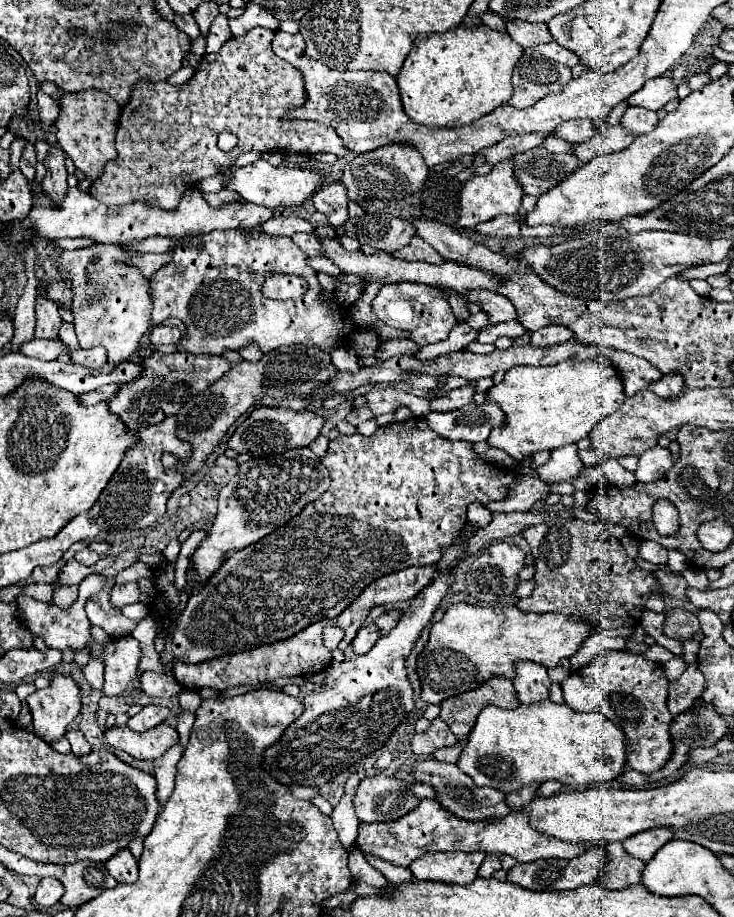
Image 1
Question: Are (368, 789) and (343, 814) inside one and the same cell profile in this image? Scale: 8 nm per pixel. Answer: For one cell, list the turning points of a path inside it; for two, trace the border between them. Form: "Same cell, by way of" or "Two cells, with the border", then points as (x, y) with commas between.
Two cells, with the border (360, 823), (359, 818), (357, 818), (356, 811), (354, 811), (354, 793), (356, 793), (358, 785), (360, 784), (360, 779), (362, 777)

